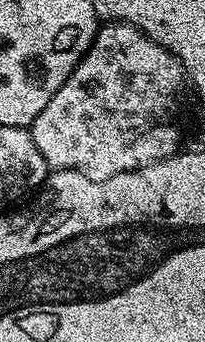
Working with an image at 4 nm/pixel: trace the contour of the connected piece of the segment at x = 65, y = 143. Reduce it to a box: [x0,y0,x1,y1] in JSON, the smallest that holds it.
[29,21,185,181]

